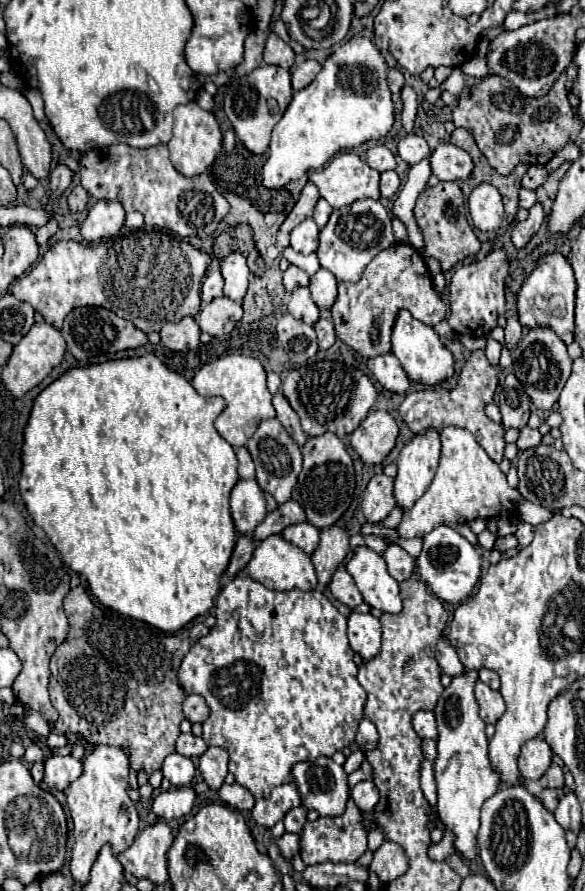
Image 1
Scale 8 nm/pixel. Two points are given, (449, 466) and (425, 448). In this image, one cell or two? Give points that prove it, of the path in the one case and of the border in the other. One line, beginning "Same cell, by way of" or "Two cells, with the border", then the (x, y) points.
Two cells, with the border (405, 511), (412, 508), (424, 495), (424, 492), (430, 487), (436, 475), (441, 454), (439, 431)

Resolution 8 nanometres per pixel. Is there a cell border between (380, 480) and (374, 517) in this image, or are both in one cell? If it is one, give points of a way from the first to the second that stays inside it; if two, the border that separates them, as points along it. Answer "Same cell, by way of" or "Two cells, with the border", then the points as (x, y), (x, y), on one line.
Same cell, by way of (373, 483), (382, 507)

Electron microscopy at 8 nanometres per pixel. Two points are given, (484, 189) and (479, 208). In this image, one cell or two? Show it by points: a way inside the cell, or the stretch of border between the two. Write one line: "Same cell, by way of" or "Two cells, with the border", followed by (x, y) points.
Same cell, by way of (477, 207)

